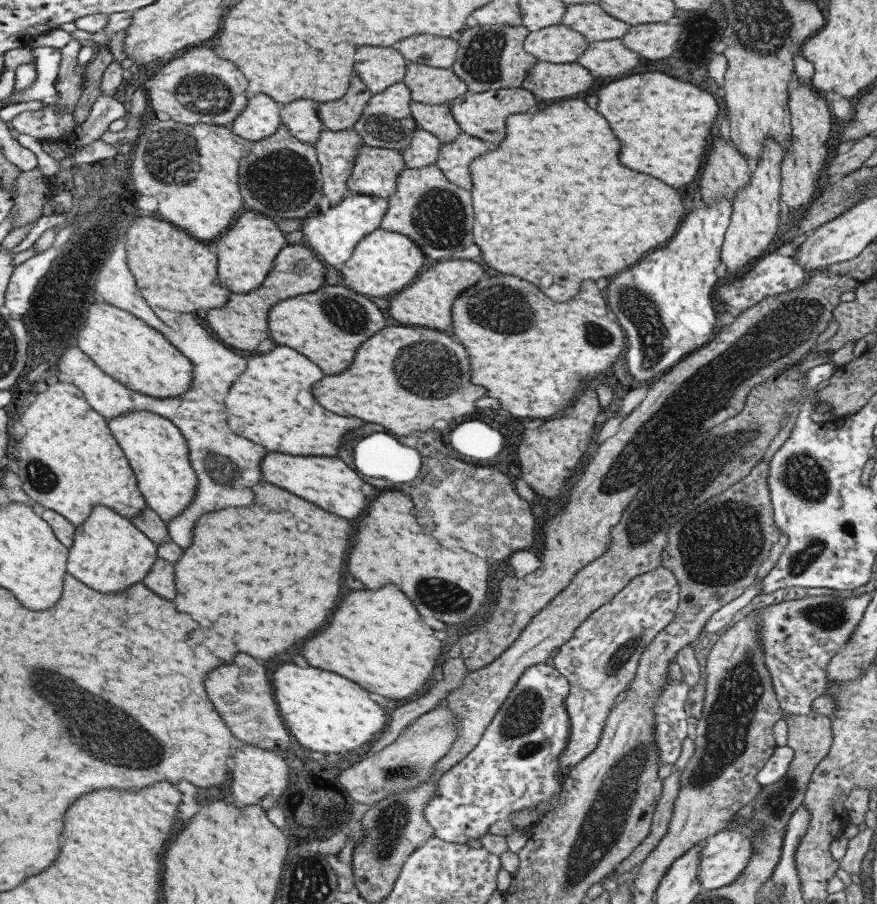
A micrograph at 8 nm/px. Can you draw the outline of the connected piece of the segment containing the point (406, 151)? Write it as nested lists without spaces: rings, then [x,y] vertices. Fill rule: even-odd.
[[[418,127],[414,129],[412,140],[406,148],[400,150],[405,166],[422,168],[424,165],[434,165],[439,155],[441,140],[427,130]]]

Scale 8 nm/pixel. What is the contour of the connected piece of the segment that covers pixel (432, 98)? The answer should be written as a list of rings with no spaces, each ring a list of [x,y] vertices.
[[[408,62],[403,83],[410,89],[414,102],[450,104],[467,90],[466,83],[450,69]]]

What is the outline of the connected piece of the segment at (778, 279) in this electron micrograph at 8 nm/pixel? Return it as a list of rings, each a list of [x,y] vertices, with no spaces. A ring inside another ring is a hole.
[[[770,252],[756,259],[752,263],[752,268],[748,268],[748,272],[744,272],[742,276],[737,276],[730,282],[718,285],[717,291],[712,298],[715,298],[718,318],[721,319],[724,314],[736,318],[747,308],[760,303],[766,297],[782,295],[788,291],[796,291],[797,288],[802,288],[804,285],[806,285],[806,272],[798,265],[795,258]]]

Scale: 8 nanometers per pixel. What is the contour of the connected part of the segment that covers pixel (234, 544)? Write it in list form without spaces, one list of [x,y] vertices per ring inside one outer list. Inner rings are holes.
[[[268,482],[256,484],[252,488],[256,494],[254,504],[246,508],[224,508],[208,512],[198,518],[194,526],[192,544],[184,550],[180,560],[174,564],[176,574],[176,610],[190,614],[200,626],[216,626],[222,634],[208,642],[210,652],[214,644],[230,644],[230,652],[216,652],[220,658],[230,658],[236,652],[246,652],[258,660],[274,660],[278,654],[284,654],[288,648],[294,648],[304,636],[316,632],[326,624],[332,614],[338,596],[342,594],[340,572],[346,562],[344,554],[350,548],[352,526],[340,516],[334,516],[278,486]]]

